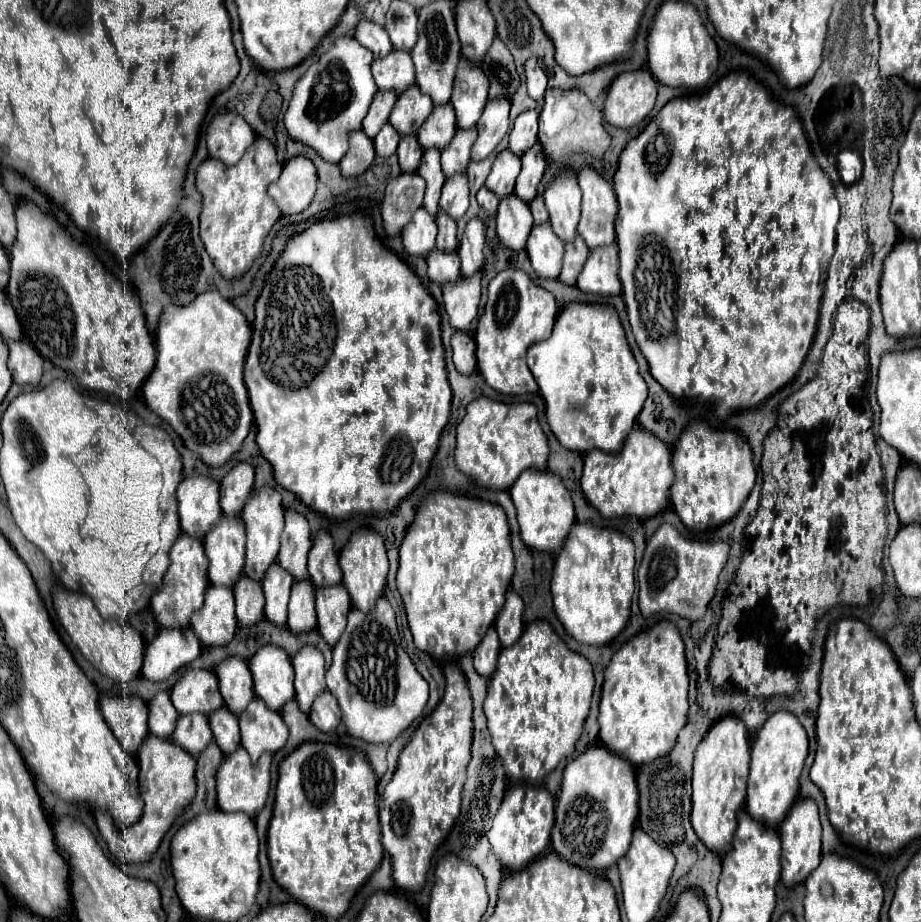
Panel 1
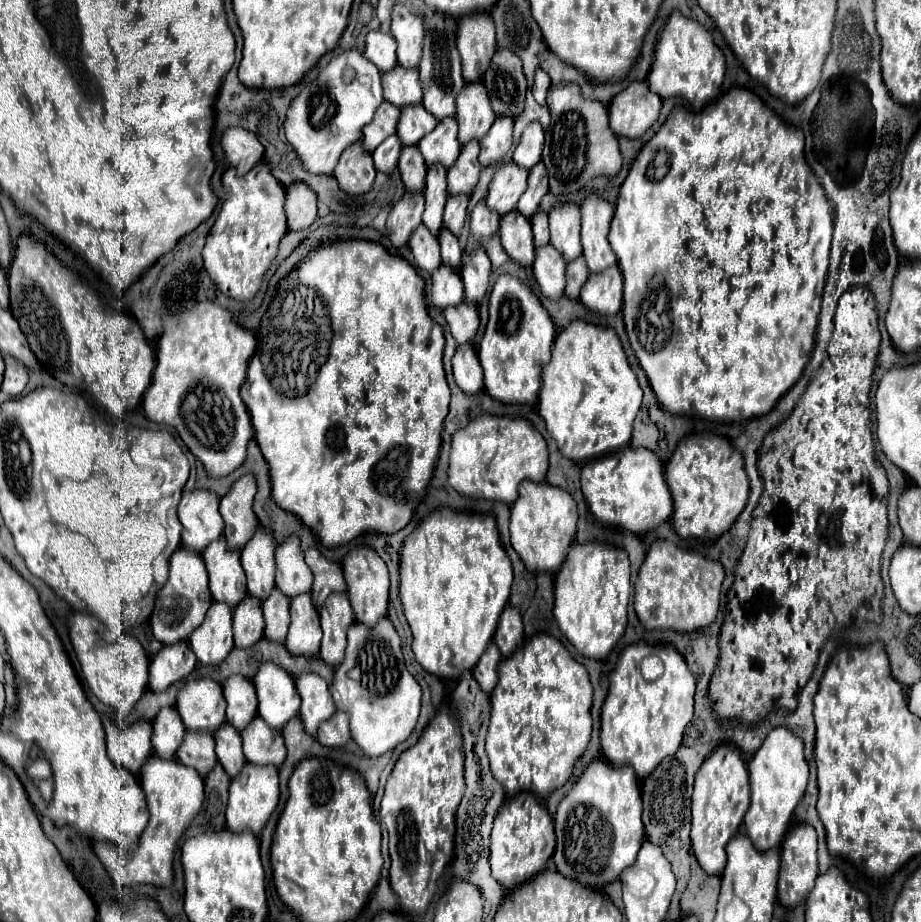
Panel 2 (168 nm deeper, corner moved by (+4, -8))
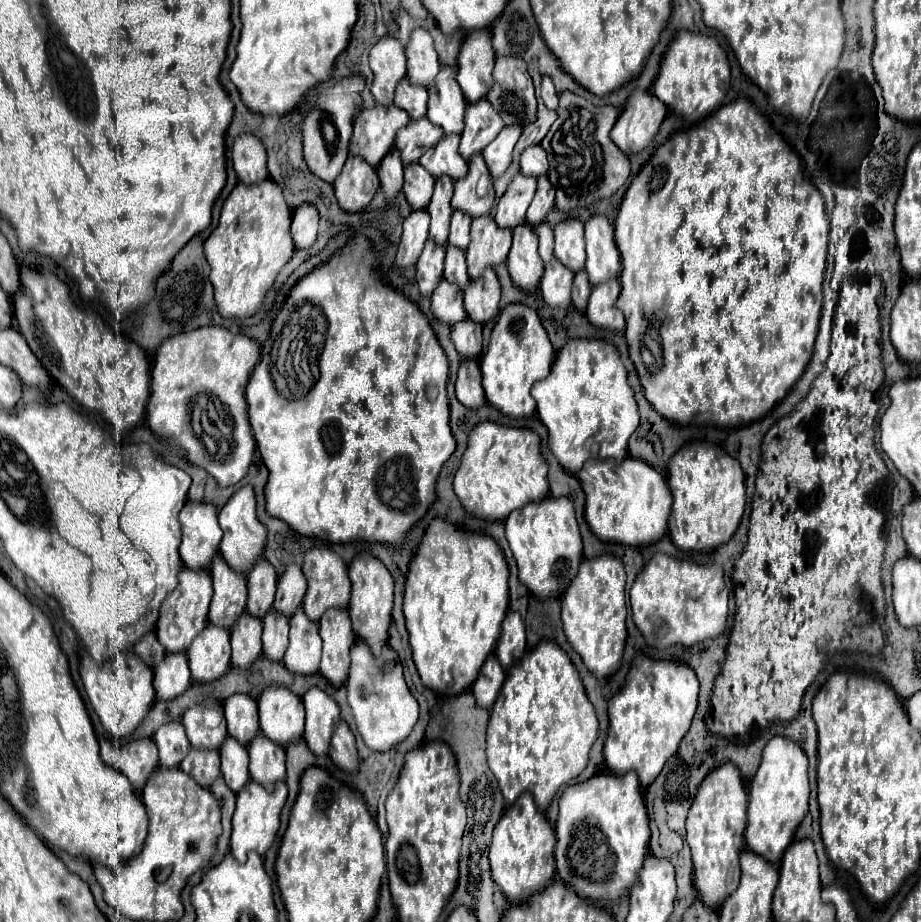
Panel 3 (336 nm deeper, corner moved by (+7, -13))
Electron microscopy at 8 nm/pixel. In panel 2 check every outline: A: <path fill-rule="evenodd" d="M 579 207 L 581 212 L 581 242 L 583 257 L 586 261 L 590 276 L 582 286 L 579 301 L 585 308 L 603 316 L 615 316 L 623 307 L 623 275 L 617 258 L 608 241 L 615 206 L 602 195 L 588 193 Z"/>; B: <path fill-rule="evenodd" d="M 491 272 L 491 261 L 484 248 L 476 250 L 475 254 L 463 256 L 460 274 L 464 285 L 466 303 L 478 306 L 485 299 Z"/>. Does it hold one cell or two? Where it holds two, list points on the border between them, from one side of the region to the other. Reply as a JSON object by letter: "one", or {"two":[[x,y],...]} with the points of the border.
{"A":{"two":[[616,264],[612,264],[599,272],[590,272]]},"B":"one"}

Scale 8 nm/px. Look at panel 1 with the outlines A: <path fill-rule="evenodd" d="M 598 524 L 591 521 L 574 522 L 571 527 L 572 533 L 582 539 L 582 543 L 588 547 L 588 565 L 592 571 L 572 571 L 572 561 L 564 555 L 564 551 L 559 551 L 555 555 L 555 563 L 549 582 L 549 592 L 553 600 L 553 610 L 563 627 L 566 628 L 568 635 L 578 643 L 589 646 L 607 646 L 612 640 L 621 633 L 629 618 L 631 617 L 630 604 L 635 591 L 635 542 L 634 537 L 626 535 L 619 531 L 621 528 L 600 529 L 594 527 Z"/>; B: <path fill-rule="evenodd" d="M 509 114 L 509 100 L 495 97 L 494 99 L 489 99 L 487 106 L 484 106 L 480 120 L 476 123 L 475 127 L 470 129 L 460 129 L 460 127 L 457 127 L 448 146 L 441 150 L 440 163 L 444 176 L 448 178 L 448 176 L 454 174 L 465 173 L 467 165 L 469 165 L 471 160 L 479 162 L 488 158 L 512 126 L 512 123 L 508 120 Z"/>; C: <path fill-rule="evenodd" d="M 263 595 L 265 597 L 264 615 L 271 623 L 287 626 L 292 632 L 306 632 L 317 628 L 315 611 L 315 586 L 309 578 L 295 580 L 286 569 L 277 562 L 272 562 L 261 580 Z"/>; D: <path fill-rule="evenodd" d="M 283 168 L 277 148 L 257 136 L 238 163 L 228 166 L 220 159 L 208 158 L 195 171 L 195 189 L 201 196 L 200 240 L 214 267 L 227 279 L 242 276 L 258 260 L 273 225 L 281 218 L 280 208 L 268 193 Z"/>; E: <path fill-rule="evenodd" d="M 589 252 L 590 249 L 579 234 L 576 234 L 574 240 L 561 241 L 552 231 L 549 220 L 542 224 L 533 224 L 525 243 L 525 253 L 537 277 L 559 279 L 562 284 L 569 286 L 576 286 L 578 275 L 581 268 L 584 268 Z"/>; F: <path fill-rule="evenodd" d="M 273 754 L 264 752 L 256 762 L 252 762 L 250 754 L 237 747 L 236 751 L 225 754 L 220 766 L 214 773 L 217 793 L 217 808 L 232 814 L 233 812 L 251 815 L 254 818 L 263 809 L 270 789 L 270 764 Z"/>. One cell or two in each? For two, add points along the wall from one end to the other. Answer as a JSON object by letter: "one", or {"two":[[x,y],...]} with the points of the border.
{"A":"one","B":{"two":[[475,127],[477,135],[469,153],[470,160]]},"C":{"two":[[295,580],[291,584],[288,597],[287,625]]},"D":"one","E":{"two":[[565,242],[561,260],[557,278]]},"F":"one"}

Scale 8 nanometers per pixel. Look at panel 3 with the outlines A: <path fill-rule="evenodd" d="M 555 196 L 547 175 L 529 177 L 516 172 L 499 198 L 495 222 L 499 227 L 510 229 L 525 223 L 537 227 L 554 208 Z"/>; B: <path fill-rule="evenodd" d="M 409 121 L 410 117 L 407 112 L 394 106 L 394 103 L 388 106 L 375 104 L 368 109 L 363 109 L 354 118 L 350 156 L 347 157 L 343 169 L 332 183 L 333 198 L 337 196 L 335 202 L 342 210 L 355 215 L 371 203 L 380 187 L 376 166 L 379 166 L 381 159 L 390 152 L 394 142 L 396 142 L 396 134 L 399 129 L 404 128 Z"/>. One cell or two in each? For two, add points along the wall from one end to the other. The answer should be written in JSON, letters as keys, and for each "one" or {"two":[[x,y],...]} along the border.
{"A":{"two":[[536,177],[535,190],[525,213],[526,222]]},"B":{"two":[[350,155],[360,155],[375,168]]}}

